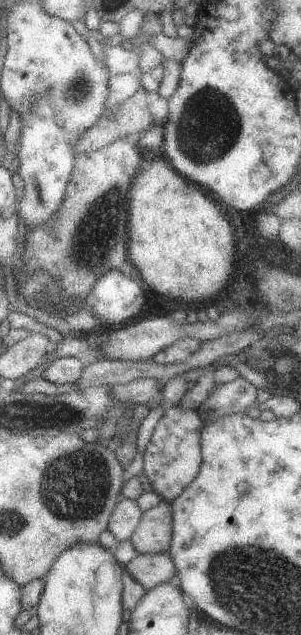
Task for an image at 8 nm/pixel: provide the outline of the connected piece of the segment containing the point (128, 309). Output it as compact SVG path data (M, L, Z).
M110 269L96 281L85 302L94 318L101 320L101 327L116 325L138 315L145 303L144 293L141 281Z

